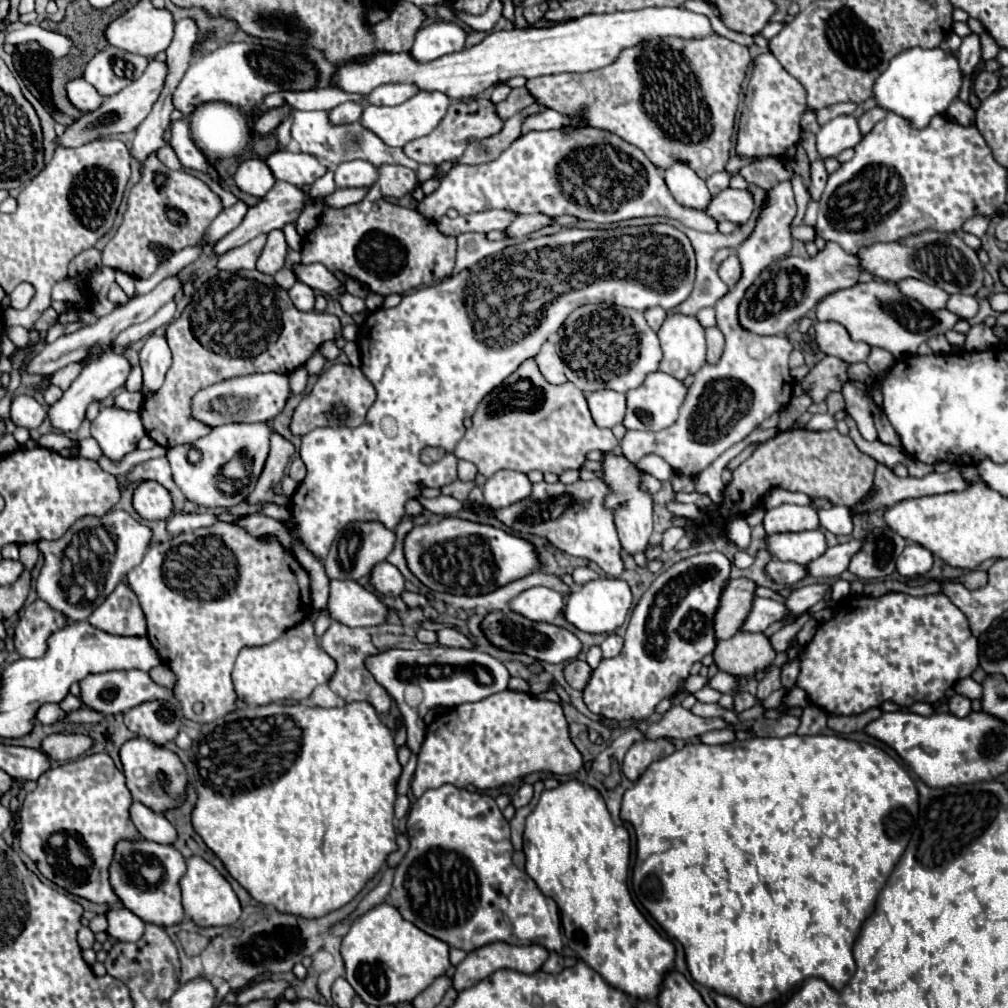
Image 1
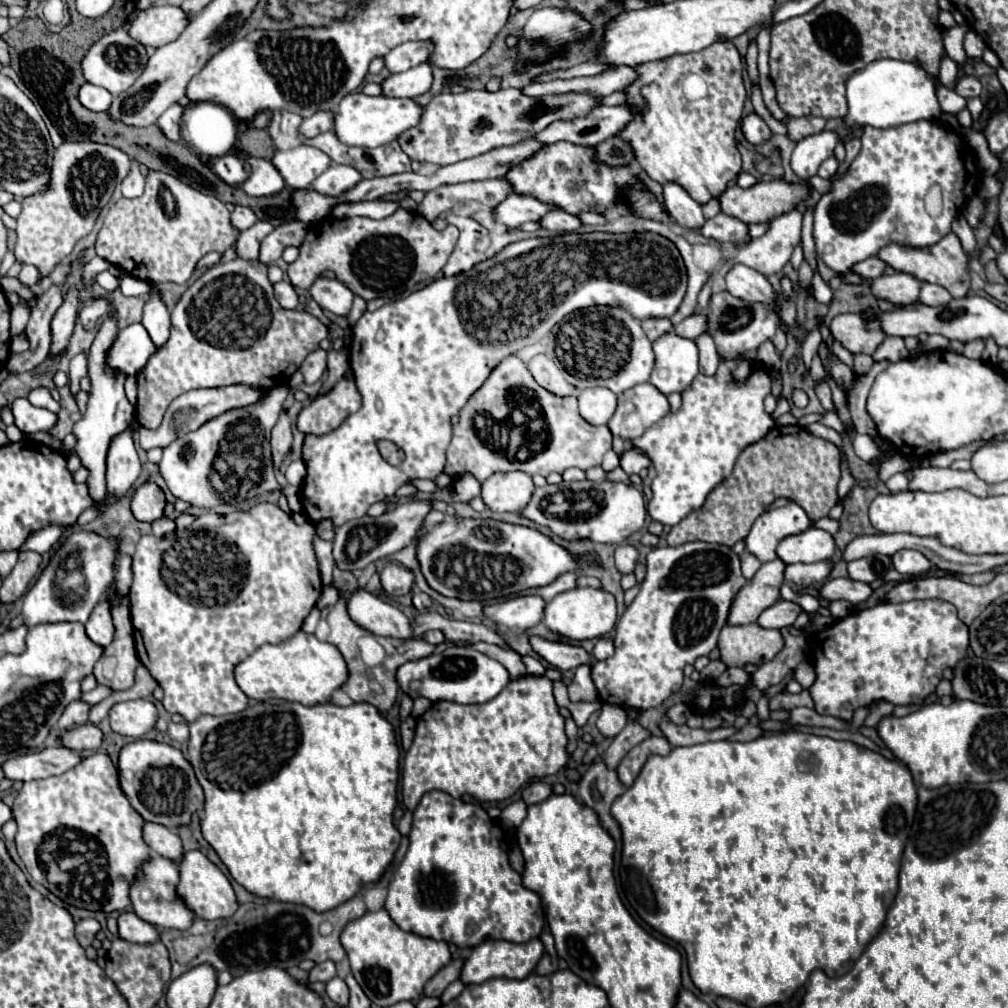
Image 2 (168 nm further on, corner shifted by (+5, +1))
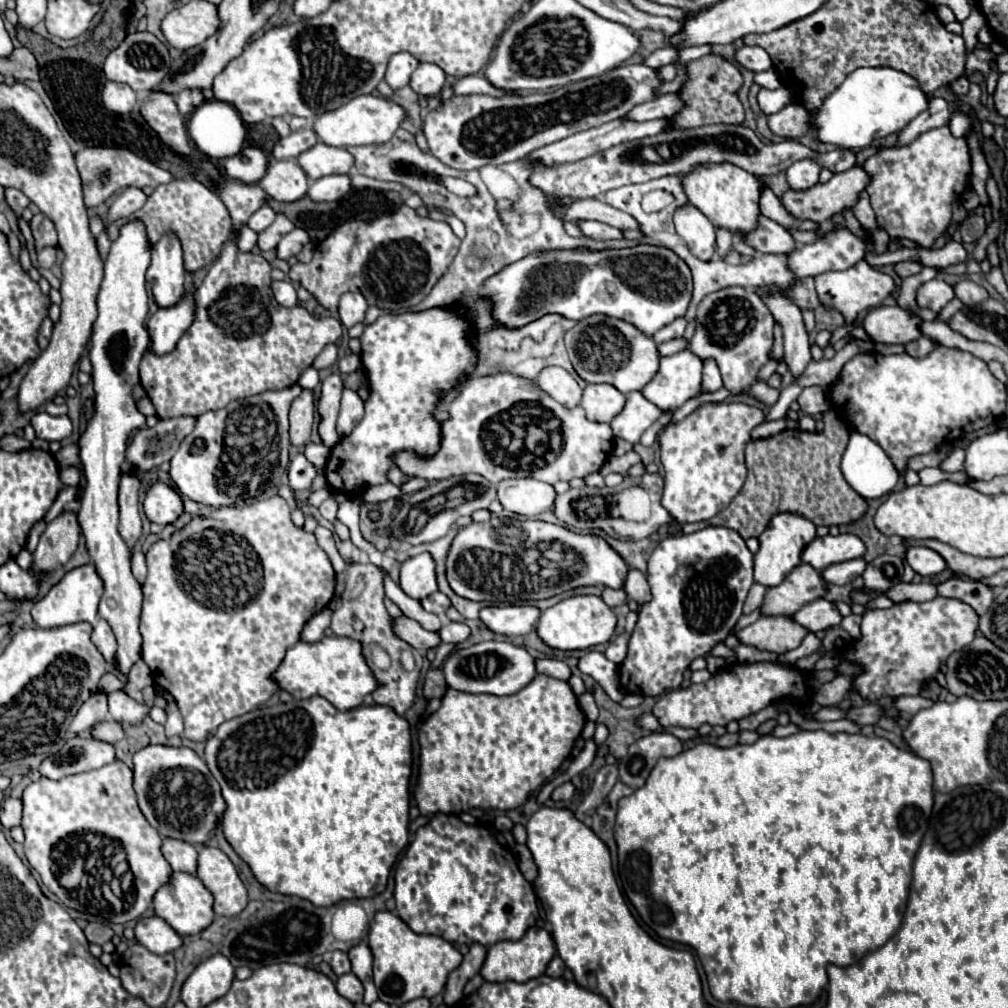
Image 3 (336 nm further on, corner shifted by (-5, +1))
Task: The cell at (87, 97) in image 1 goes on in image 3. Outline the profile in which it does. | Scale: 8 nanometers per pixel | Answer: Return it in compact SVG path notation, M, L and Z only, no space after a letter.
M108 81L102 89L102 103L108 111L114 111L114 113L130 113L134 109L136 97L138 95L128 85L122 85L122 83Z

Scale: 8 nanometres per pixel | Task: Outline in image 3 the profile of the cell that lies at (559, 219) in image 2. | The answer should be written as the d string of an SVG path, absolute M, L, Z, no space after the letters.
M576 221L576 227L586 235L586 237L592 237L592 239L618 239L622 237L622 233L606 223L598 223L598 221Z

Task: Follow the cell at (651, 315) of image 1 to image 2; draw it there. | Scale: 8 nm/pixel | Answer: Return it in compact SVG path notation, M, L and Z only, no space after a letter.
M646 319L646 321L642 321L642 327L644 327L644 333L648 335L650 341L660 339L664 333L674 329L670 319Z

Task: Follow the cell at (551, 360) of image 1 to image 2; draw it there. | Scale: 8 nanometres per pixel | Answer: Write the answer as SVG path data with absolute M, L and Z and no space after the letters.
M536 355L528 363L528 371L536 379L536 383L542 385L546 391L558 397L570 397L570 383L564 379L562 371L556 367L556 363L548 355Z

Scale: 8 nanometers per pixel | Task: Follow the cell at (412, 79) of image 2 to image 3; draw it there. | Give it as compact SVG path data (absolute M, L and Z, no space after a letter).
M420 63L418 69L412 73L410 87L418 95L428 97L428 95L440 93L444 81L446 81L446 75L444 75L444 71L438 65L434 65L434 63Z

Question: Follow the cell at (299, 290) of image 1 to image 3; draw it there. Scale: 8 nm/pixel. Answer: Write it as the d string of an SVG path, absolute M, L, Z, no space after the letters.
M274 281L272 291L274 291L274 297L280 305L284 305L284 307L300 305L300 301L296 297L296 287L290 281Z

